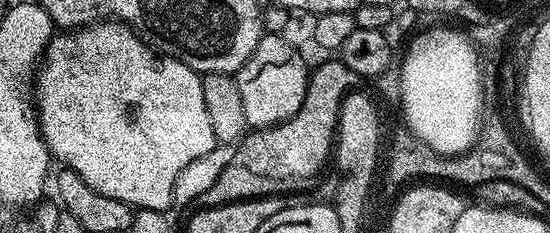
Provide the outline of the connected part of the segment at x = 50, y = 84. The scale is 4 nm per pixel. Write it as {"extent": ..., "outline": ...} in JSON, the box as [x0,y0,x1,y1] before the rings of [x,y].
{"extent":[33,21,216,212],"outline":[[[118,21],[88,23],[85,27],[52,34],[51,44],[47,46],[47,54],[41,60],[37,78],[33,83],[33,103],[37,108],[39,131],[52,156],[58,162],[60,159],[66,170],[77,173],[77,177],[81,177],[81,181],[85,181],[89,189],[97,189],[97,193],[105,197],[125,201],[133,209],[166,212],[172,206],[174,182],[177,181],[178,174],[195,158],[203,157],[216,146],[213,125],[209,125],[209,112],[205,109],[205,93],[200,72],[173,57],[160,55],[154,47],[143,42],[127,24]]]}

